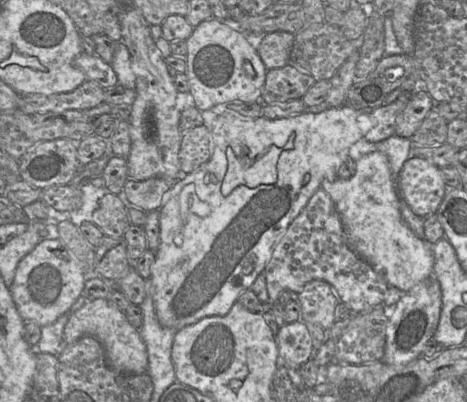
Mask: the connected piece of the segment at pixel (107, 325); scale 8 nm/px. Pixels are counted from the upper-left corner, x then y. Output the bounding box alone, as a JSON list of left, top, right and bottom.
[63,299,147,374]

